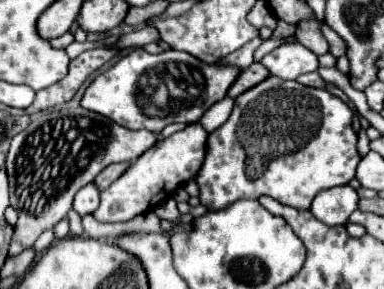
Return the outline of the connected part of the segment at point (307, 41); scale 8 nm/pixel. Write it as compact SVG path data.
M310 19L310 21L302 21L296 27L294 37L298 39L298 43L302 43L304 47L308 47L310 51L314 51L318 57L326 55L330 51L328 41L322 37L321 22L318 19Z

